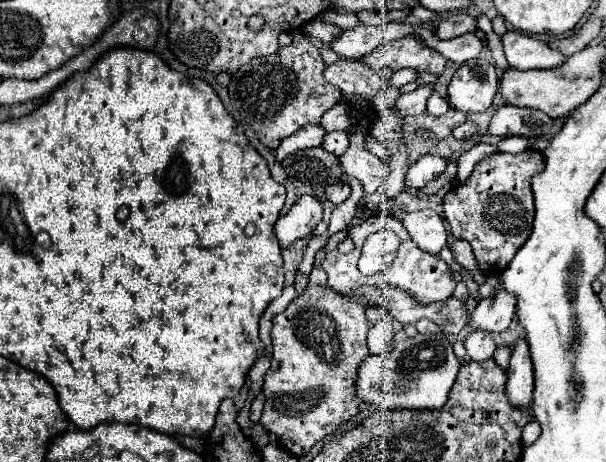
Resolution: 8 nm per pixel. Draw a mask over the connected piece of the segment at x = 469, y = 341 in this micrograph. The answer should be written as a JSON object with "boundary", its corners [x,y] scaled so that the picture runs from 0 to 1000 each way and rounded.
{"boundary":[[[784,716],[777,725],[767,729],[767,751],[771,751],[771,768],[781,777],[781,781],[804,781],[814,773],[814,760],[817,760],[817,738],[810,729],[810,721],[804,716]]]}

